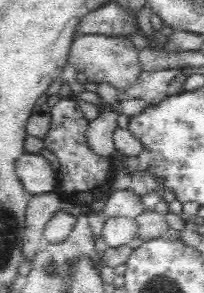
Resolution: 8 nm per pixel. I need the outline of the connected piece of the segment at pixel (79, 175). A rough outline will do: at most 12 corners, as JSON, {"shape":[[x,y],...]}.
{"shape":[[72,98],[51,107],[42,142],[58,157],[56,193],[89,206],[114,191],[110,156],[96,155]]}

